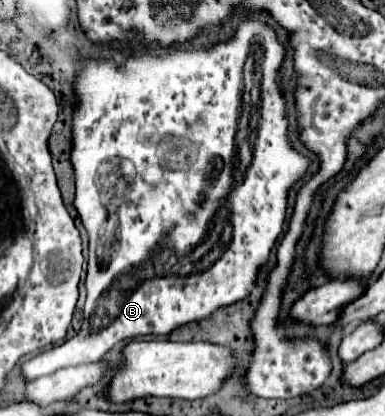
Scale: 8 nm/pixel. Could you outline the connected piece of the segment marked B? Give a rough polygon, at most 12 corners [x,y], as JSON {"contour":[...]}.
{"contour":[[255,16],[85,60],[79,334],[27,382],[245,298],[307,170]]}

